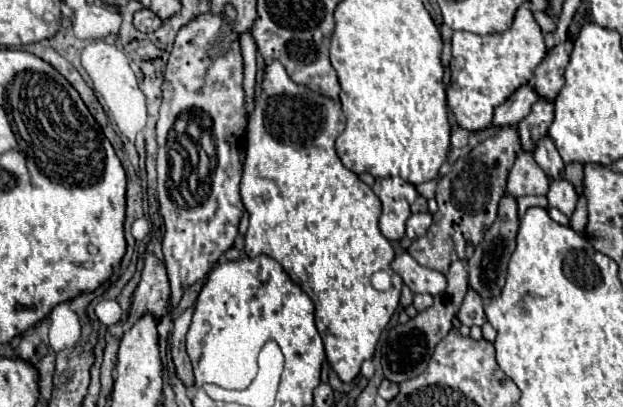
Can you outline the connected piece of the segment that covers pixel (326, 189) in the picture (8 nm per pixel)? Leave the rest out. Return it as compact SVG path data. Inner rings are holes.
M273 60L267 64L261 94L255 98L255 108L247 120L247 160L241 178L241 202L249 214L245 254L271 256L307 292L315 304L315 326L323 338L327 360L343 382L351 382L359 374L363 360L373 356L381 332L399 306L403 280L391 270L395 250L377 224L381 200L355 172L343 166L335 152L335 140L343 128L345 116L339 100L293 82L281 62ZM379 270L385 270L393 278L387 292L371 286L371 276Z

